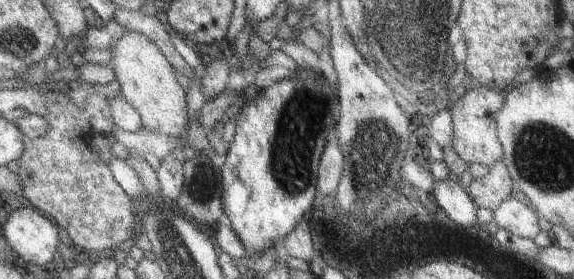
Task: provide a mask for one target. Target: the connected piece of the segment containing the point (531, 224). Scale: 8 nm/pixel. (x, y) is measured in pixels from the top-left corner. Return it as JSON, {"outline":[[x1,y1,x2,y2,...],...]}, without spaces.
{"outline":[[509,197,494,210,494,219,499,229,505,229,522,239,533,239,545,227,531,206]]}

